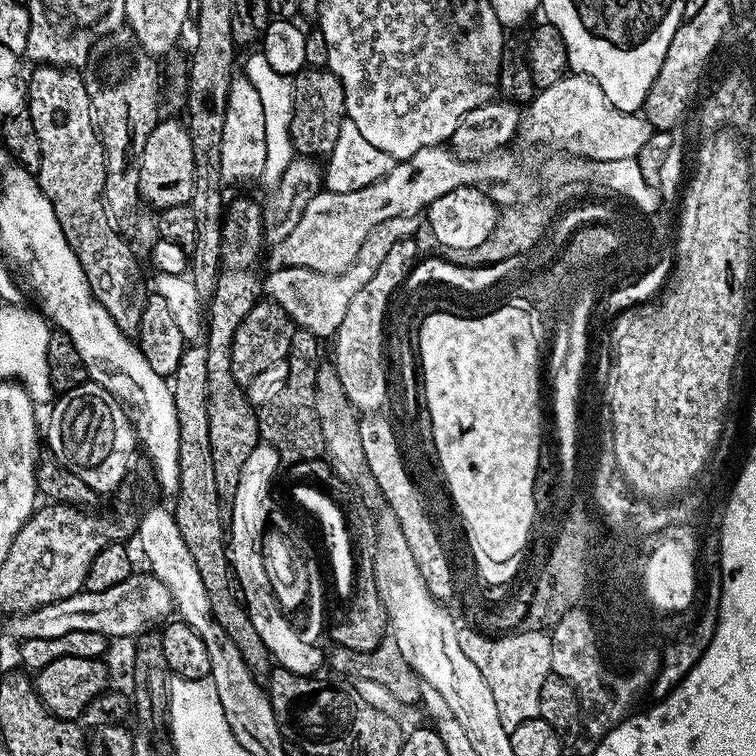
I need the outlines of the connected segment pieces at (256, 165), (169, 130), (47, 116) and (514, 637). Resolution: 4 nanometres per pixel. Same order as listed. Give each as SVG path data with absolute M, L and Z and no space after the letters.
M244 74L232 77L222 131L221 176L223 183L259 181L266 161L266 127L262 101Z
M161 118L157 120L154 130L150 130L146 146L140 148L138 186L141 201L145 205L153 204L153 209L190 204L195 188L194 146L191 145L188 125L183 119Z
M41 64L33 67L28 76L28 99L26 111L34 122L34 134L42 142L42 162L38 169L38 183L44 196L50 198L54 214L58 214L58 226L70 242L70 250L78 258L86 278L90 282L92 296L106 306L110 318L127 336L135 337L140 330L142 310L144 309L144 276L140 273L140 264L127 244L125 237L110 226L104 209L104 147L96 131L96 122L92 119L90 94L85 77L79 71L70 68L57 68L54 64Z
M471 626L461 627L458 631L458 646L462 646L462 654L466 654L466 658L478 666L482 678L486 678L486 686L490 686L490 694L494 694L494 702L498 706L498 718L508 733L522 726L522 722L540 715L538 702L542 682L546 682L552 670L552 642L547 631L516 630L497 636Z

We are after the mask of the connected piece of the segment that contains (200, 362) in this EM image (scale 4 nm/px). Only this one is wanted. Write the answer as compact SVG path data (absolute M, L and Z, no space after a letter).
M196 342L187 345L182 358L179 359L178 370L171 381L176 412L178 412L178 428L180 428L179 488L174 498L176 506L173 506L172 513L175 521L178 522L182 540L193 555L194 566L197 567L201 581L205 584L215 620L233 639L234 646L241 651L242 658L245 659L257 679L262 680L271 672L272 659L266 646L263 645L262 638L258 635L258 630L250 621L247 608L244 607L237 594L231 575L231 565L228 562L224 512L222 516L224 506L218 494L210 447L207 353L207 345L203 343Z

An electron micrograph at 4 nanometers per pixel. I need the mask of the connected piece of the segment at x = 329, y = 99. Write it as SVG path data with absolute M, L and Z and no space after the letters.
M305 66L296 73L292 88L293 118L289 126L289 136L295 151L309 158L331 157L334 142L338 142L338 130L342 130L346 119L342 82L327 67Z

